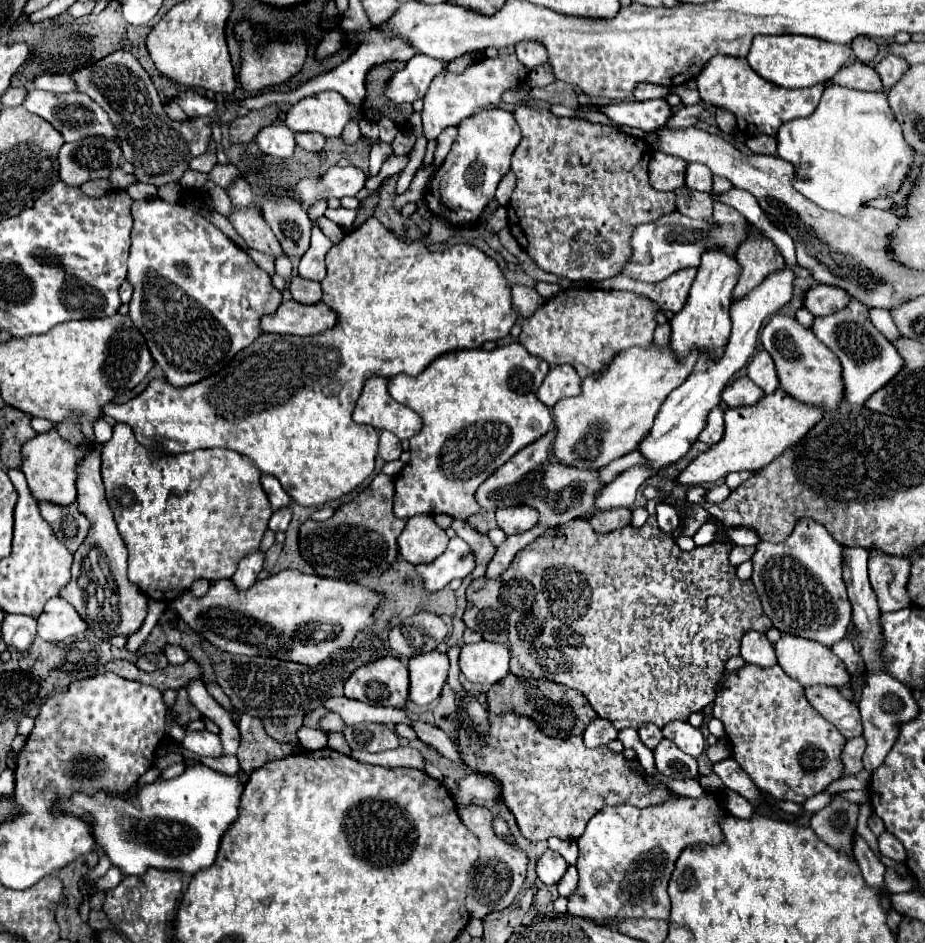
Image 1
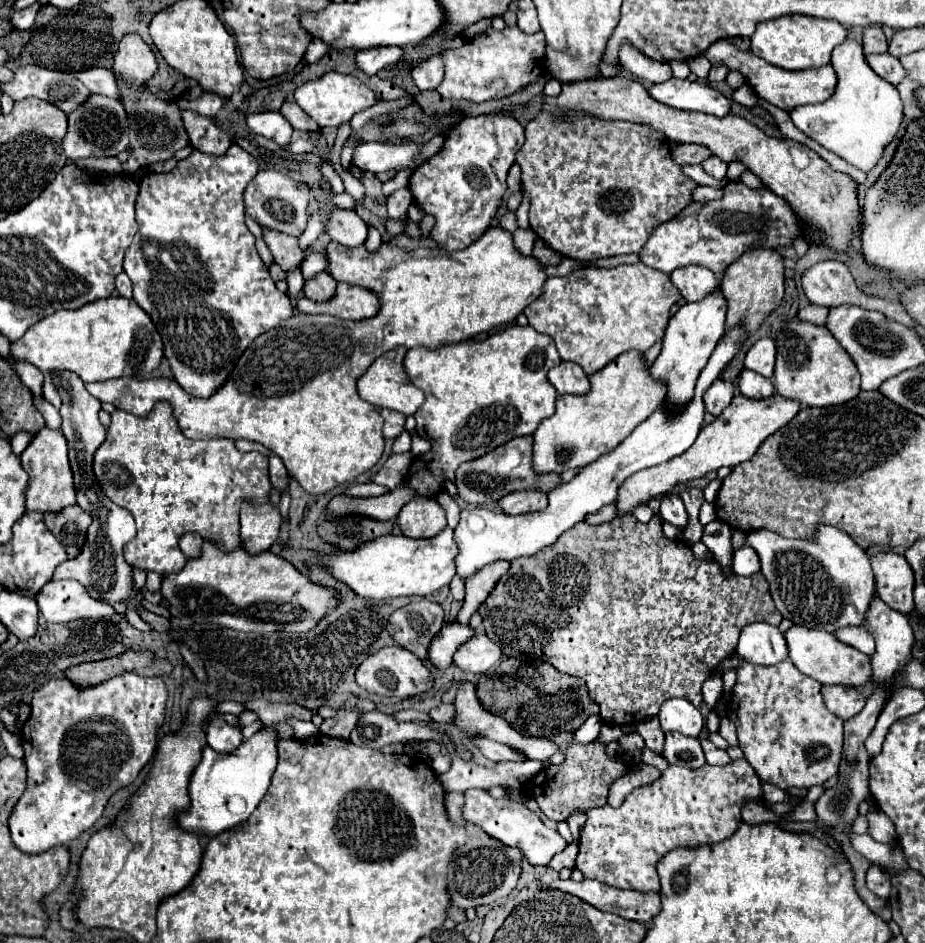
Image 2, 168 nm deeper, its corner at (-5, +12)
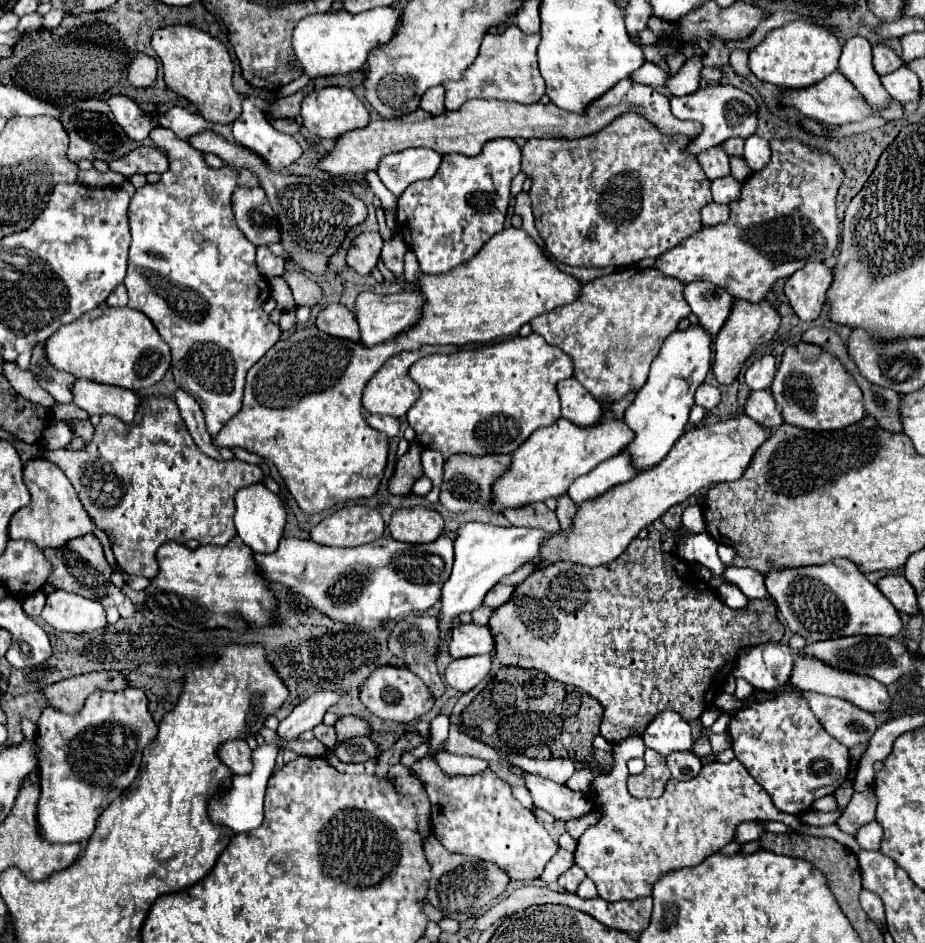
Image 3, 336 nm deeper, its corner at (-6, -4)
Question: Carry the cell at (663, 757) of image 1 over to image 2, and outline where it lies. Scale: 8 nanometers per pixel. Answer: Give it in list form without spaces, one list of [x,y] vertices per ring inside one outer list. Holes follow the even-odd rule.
[[[675,732],[665,734],[663,756],[669,760],[669,764],[677,764],[685,768],[699,768],[705,764],[701,742],[697,738],[689,738]]]

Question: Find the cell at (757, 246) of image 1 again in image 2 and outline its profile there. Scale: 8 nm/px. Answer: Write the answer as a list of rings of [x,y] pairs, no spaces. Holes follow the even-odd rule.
[[[753,248],[753,250],[747,250],[743,256],[739,256],[725,270],[721,280],[721,290],[729,302],[727,328],[733,328],[739,322],[745,322],[749,334],[753,334],[761,326],[763,318],[781,304],[783,278],[785,278],[785,264],[783,264],[783,256],[777,250]]]

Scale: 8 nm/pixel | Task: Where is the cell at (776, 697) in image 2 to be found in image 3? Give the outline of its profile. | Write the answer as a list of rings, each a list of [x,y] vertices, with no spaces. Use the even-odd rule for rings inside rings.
[[[790,682],[780,686],[778,692],[782,694],[776,700],[754,702],[752,706],[738,710],[730,718],[728,734],[736,758],[770,794],[774,806],[788,814],[800,814],[810,810],[814,800],[834,794],[846,780],[850,752],[820,728],[808,702],[800,698],[800,692],[792,688]]]

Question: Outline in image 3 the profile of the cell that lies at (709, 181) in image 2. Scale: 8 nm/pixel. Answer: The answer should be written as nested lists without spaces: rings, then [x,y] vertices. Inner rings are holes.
[[[714,84],[714,86],[706,86],[696,90],[694,94],[682,96],[682,98],[672,98],[670,100],[672,106],[672,114],[680,120],[696,120],[702,124],[702,134],[698,136],[698,140],[692,144],[692,154],[700,154],[706,148],[712,146],[720,146],[722,142],[726,142],[728,138],[748,138],[756,132],[758,126],[758,102],[744,90],[738,90],[734,86],[722,86],[722,84]]]

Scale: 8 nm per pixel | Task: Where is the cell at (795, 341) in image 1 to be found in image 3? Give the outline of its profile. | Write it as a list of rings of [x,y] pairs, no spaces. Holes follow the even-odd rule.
[[[800,342],[796,346],[786,348],[786,352],[782,356],[782,364],[774,376],[770,390],[772,390],[776,404],[782,410],[784,422],[804,428],[804,430],[842,430],[864,418],[862,392],[860,392],[860,386],[856,384],[856,380],[852,380],[852,376],[846,372],[844,364],[840,364],[840,360],[836,356],[832,356],[830,352],[826,352],[818,346],[812,346],[812,344]]]

